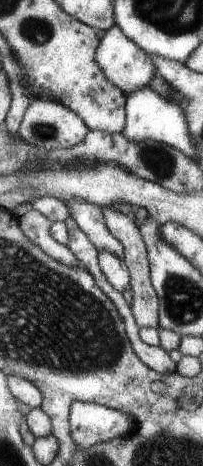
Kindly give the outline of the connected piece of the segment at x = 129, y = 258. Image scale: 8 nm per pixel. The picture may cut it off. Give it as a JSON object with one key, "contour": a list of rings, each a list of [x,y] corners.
{"contour":[[[102,206],[105,215],[106,225],[114,234],[114,237],[121,241],[125,248],[123,262],[126,263],[131,275],[132,306],[131,310],[135,317],[135,322],[140,328],[157,328],[160,320],[160,298],[157,290],[154,289],[152,280],[152,270],[149,266],[149,250],[142,237],[141,230],[126,214],[116,211],[112,207]]]}

